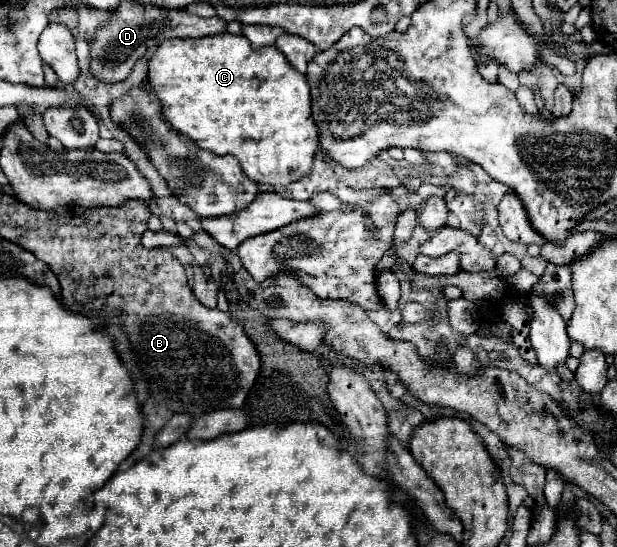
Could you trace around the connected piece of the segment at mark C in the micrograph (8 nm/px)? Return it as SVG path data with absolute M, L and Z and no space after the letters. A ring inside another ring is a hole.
M228 32L206 38L164 40L148 60L146 82L152 94L160 98L162 114L172 128L178 128L198 146L214 154L234 156L250 180L270 186L288 186L310 172L314 154L318 152L318 130L310 118L308 80L302 72L290 68L276 46L252 50L246 36Z

